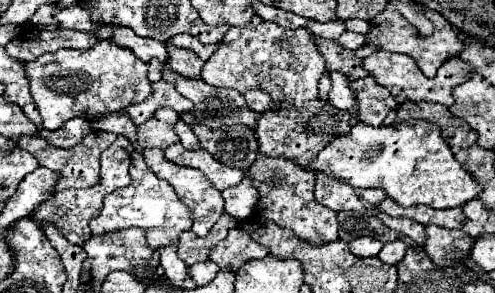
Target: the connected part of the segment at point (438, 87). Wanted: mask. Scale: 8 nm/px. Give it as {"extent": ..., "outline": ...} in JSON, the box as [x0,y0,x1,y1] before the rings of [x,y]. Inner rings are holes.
{"extent":[363,52,469,108],"outline":[[[375,52],[371,54],[369,58],[363,60],[363,68],[369,72],[369,76],[375,78],[375,82],[379,82],[381,86],[387,86],[393,94],[393,98],[397,100],[397,104],[403,104],[403,102],[439,102],[447,108],[453,106],[453,96],[451,96],[451,90],[465,82],[469,70],[467,70],[467,64],[459,58],[459,56],[451,56],[447,58],[447,62],[443,62],[443,66],[437,70],[437,76],[435,78],[425,78],[423,72],[417,68],[415,60],[407,54],[391,54],[391,52]]]}

